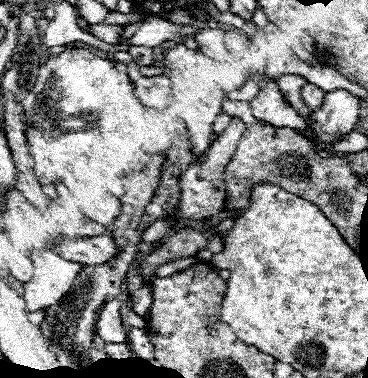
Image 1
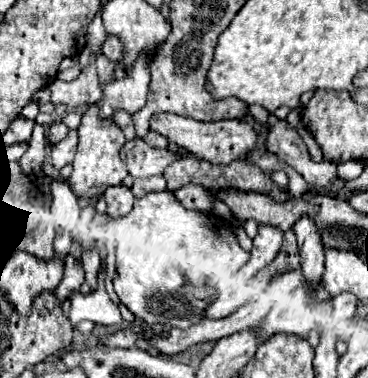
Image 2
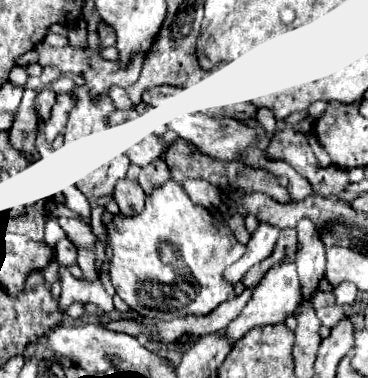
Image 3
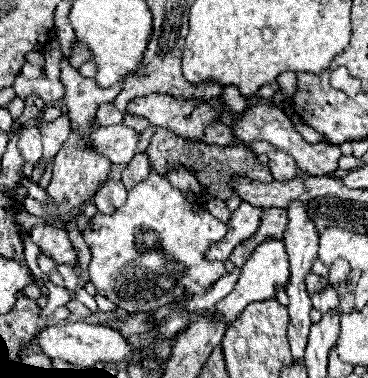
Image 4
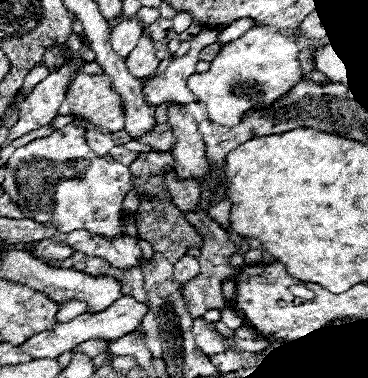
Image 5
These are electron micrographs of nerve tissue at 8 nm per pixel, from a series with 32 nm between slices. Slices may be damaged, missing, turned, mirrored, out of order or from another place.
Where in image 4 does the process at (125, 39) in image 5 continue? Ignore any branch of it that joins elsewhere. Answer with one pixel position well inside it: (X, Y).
(30, 145)

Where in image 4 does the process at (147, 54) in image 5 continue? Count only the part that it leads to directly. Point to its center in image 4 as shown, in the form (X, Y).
(55, 134)

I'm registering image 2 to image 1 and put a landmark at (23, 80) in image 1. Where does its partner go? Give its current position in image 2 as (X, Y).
(164, 334)

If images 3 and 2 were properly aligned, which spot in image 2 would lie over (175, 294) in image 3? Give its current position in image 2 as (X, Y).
(187, 301)

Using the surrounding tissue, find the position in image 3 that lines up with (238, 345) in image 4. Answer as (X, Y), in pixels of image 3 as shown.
(233, 374)

